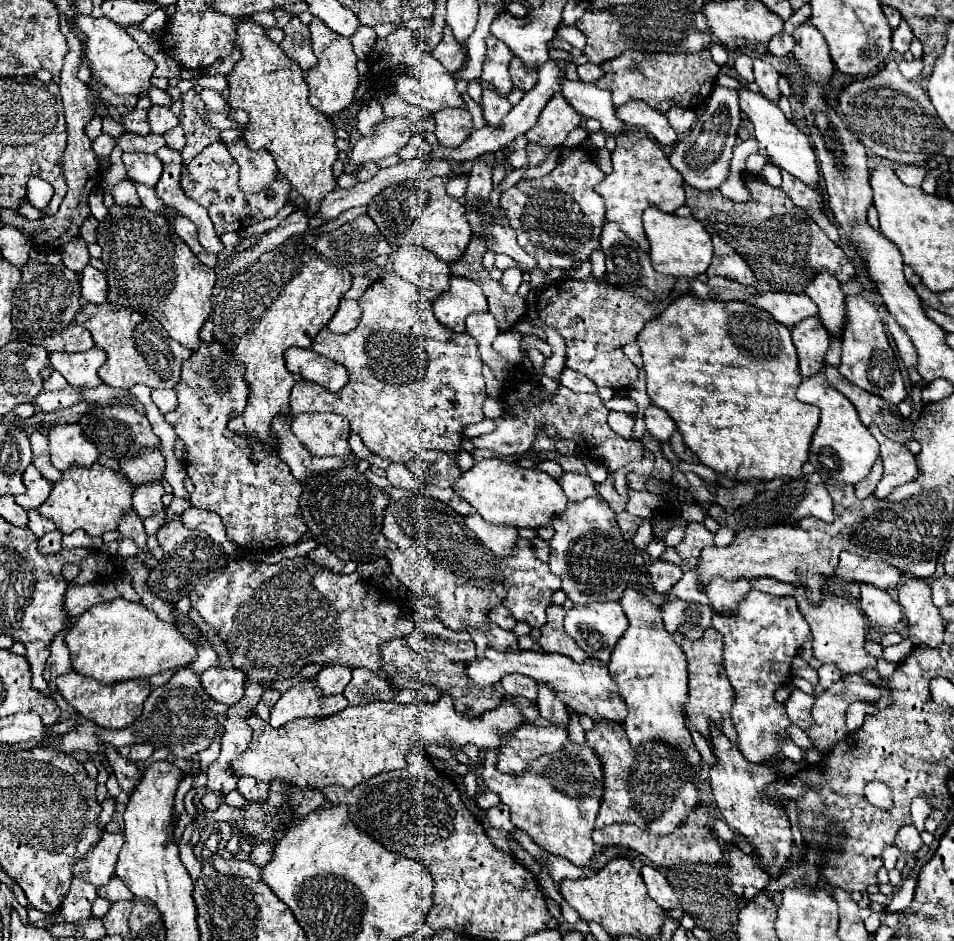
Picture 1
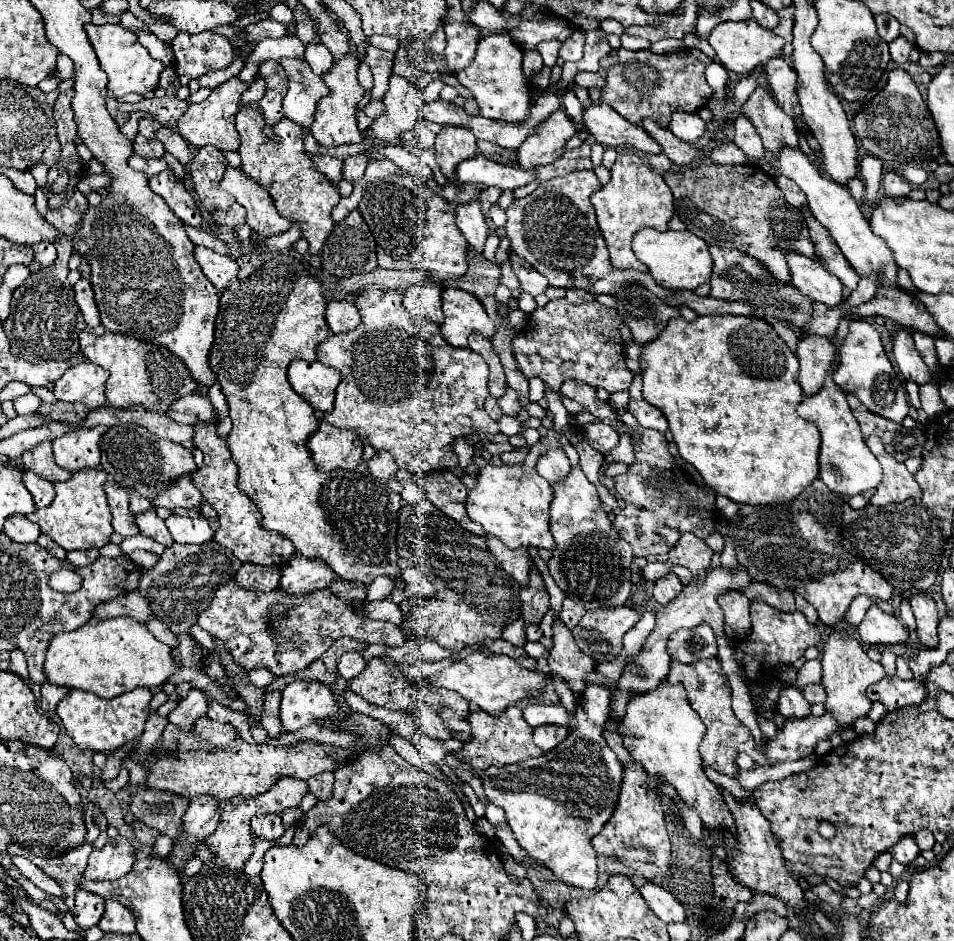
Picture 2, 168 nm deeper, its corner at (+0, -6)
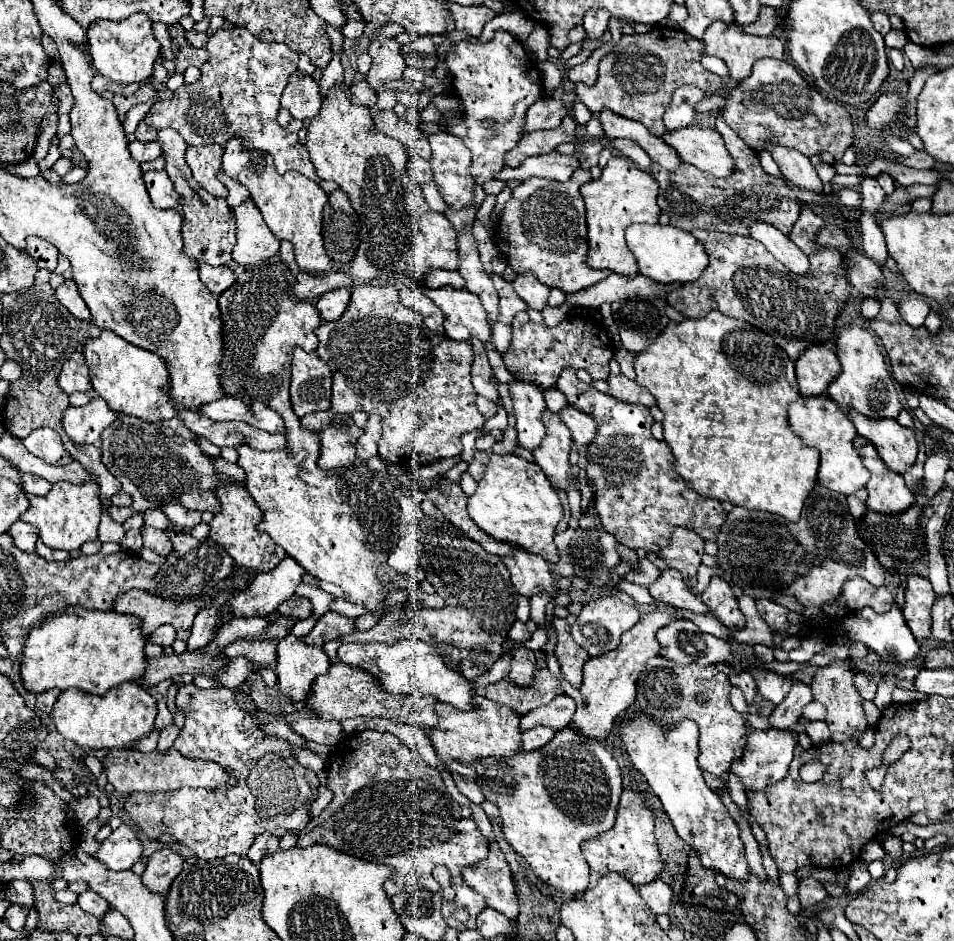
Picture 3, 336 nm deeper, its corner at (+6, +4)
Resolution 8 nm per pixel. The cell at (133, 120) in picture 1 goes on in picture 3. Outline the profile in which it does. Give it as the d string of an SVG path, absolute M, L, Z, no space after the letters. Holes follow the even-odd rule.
M244 27L218 29L208 39L206 49L210 51L210 59L202 67L200 81L182 85L176 89L172 99L154 103L144 121L154 129L176 129L188 145L226 145L232 137L242 137L242 145L246 149L270 153L280 175L288 169L296 169L308 179L320 183L306 145L298 143L298 131L304 127L304 123L294 119L288 127L280 127L276 121L280 95L290 73L296 71L298 55L284 43L275 44L275 48L268 47Z

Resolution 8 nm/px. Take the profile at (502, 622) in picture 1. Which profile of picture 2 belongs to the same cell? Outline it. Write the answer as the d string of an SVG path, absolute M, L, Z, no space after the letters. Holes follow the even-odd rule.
M516 621L516 623L512 623L512 625L508 625L508 627L504 629L502 639L508 641L508 643L512 643L512 645L516 645L516 647L524 647L524 643L526 643L524 629L526 629L524 621Z

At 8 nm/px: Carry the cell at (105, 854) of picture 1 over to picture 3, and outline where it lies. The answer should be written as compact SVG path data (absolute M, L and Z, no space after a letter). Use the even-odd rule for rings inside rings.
M120 825L110 833L108 839L100 843L96 859L102 861L108 869L122 871L130 869L142 855L142 843L136 837L136 831L130 825Z

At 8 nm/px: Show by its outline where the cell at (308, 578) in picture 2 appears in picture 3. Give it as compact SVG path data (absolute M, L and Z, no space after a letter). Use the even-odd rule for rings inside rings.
M286 557L286 559L284 559L278 567L274 567L272 571L268 571L268 573L258 573L258 575L250 581L250 585L248 585L246 591L236 593L236 595L222 607L222 617L224 617L224 619L232 617L232 615L236 615L236 617L268 617L270 613L274 613L274 611L278 609L280 603L288 601L288 599L294 595L296 587L300 585L300 577L302 577L302 575L304 575L304 567L302 567L296 559Z

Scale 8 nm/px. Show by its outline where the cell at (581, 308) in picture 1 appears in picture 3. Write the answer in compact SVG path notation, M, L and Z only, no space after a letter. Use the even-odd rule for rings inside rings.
M568 317L556 327L548 327L544 321L512 321L512 341L506 353L502 353L506 369L522 381L536 383L540 389L550 389L556 385L558 373L564 367L586 369L592 379L608 379L610 367L608 363L614 359L614 351L610 347L610 337L604 327L590 325L582 317Z

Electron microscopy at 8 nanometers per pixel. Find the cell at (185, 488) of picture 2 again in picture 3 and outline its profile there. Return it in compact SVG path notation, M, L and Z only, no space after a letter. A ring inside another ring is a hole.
M194 489L188 493L182 493L178 497L178 503L186 509L194 509L194 511L212 511L216 513L216 509L220 507L218 499L214 497L212 491L204 491L204 489Z

